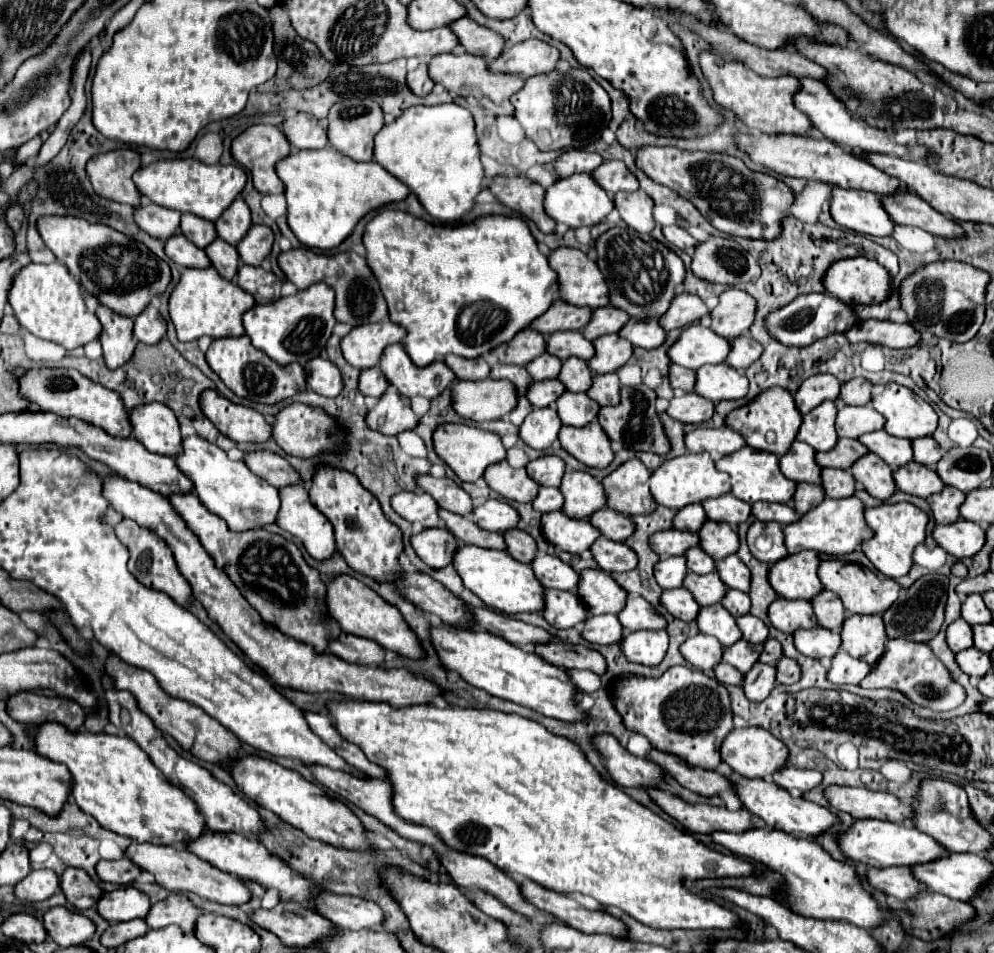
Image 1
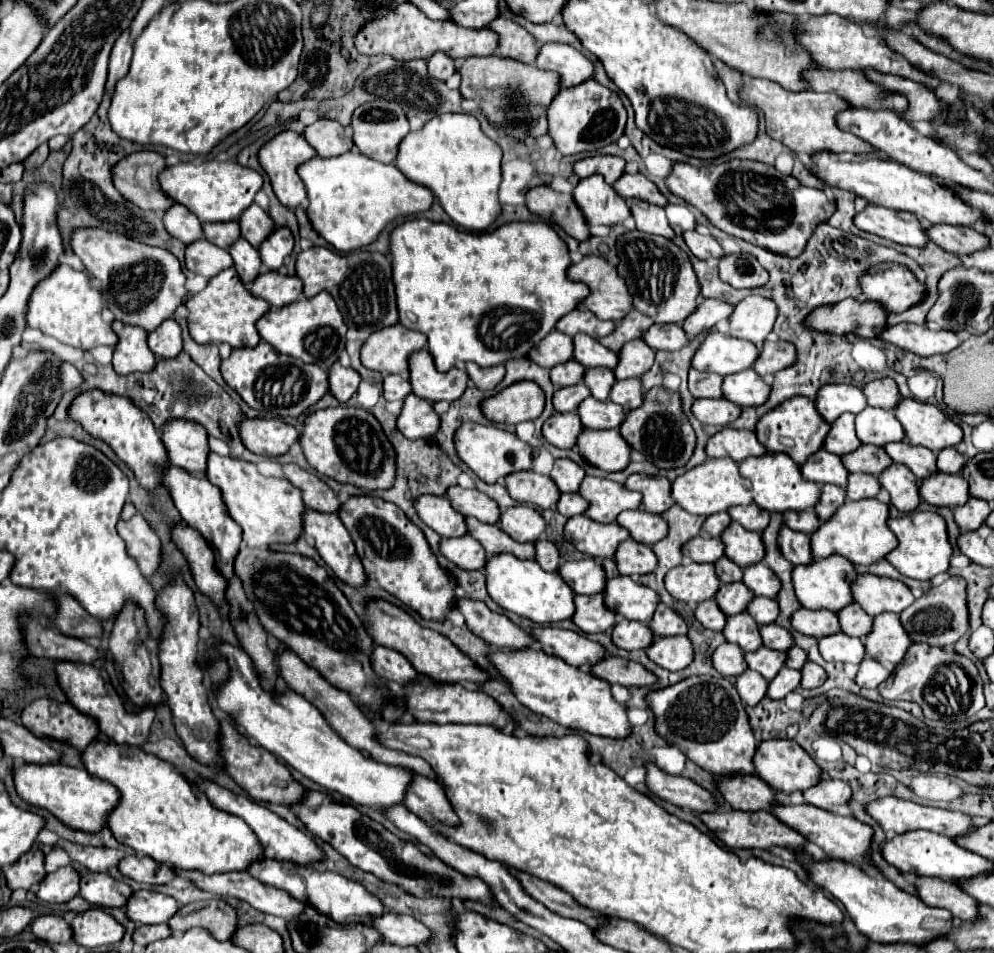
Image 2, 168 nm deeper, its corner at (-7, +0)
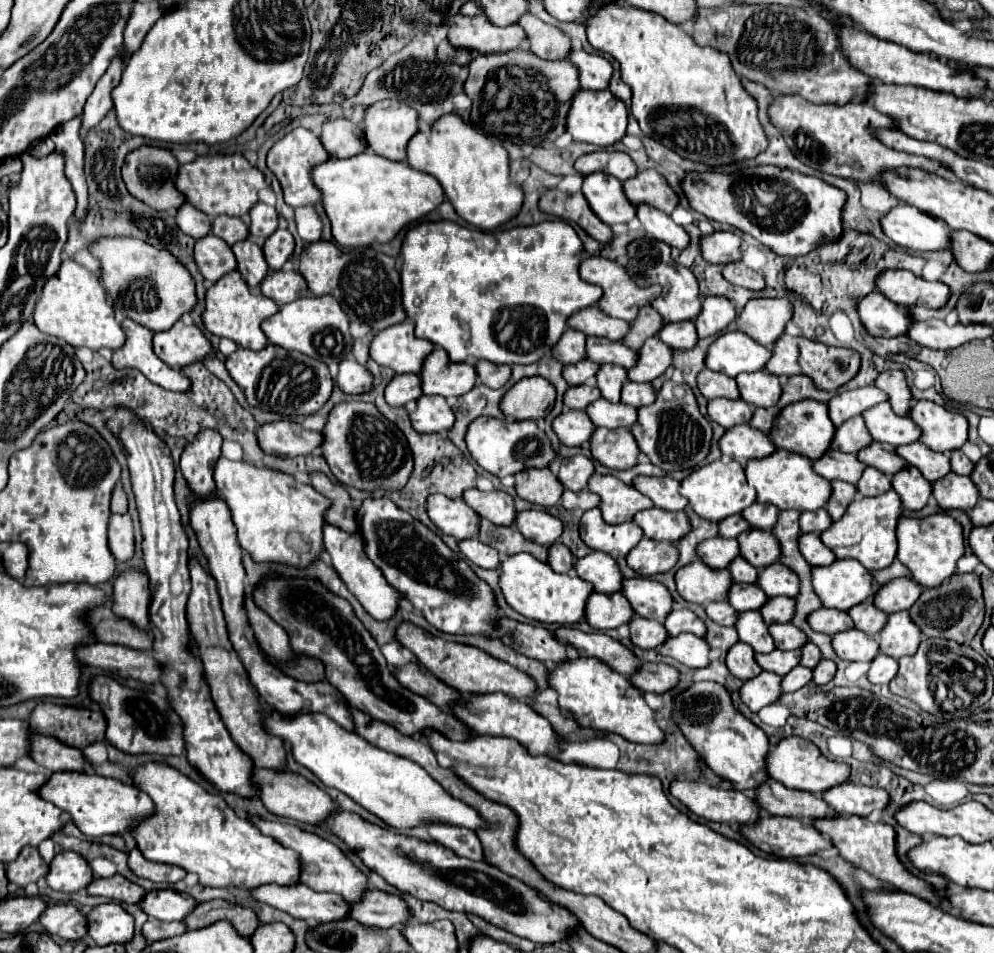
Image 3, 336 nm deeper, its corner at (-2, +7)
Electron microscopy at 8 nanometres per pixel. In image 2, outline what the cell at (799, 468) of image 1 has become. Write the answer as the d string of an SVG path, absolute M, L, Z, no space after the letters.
M825 449L817 451L813 457L809 457L809 463L801 465L801 473L807 477L807 481L815 483L833 483L839 487L847 485L849 471L845 469L839 455L833 455Z

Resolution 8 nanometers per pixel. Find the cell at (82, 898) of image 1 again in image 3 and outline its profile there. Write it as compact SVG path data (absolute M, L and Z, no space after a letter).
M114 874L110 878L94 878L86 890L92 896L106 896L118 902L128 902L128 904L136 904L146 892L142 886L130 882L120 874Z

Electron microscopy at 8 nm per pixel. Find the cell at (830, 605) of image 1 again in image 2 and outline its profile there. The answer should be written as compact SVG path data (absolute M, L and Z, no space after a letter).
M859 603L841 609L841 613L837 615L841 621L841 629L851 637L867 637L873 629L873 617L869 617Z

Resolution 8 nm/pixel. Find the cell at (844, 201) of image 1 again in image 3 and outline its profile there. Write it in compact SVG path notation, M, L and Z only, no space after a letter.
M896 204L880 218L884 234L908 250L942 250L950 246L950 228L908 204Z

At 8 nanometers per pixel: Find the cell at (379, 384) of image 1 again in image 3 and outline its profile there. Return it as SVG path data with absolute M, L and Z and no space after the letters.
M396 374L384 390L386 402L390 406L402 406L410 400L416 400L422 394L418 374Z

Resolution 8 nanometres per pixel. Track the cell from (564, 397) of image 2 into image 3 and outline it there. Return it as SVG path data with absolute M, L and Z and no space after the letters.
M580 384L580 386L570 386L564 392L564 406L574 408L574 410L584 410L590 402L600 398L600 390L592 384Z

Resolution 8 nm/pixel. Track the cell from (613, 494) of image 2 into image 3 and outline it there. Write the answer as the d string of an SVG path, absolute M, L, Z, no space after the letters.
M594 474L592 480L588 480L588 490L600 496L600 512L604 522L608 524L620 524L626 520L632 520L632 516L638 510L652 508L652 500L648 500L644 494L640 494L634 486L628 486L620 482L612 474Z

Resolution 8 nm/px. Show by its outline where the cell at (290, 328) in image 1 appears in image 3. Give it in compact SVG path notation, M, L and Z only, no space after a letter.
M306 296L280 306L278 314L272 314L262 322L262 332L268 336L268 342L276 346L308 354L310 358L324 360L332 376L336 376L338 362L344 360L352 348L352 338L348 332L348 316L332 296L318 296L318 298Z

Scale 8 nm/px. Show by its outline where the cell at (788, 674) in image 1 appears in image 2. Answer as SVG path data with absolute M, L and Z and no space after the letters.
M807 661L807 663L805 663L805 669L801 671L801 675L803 675L803 679L801 679L801 687L805 687L805 689L821 687L821 685L825 683L825 679L827 679L825 669L819 667L819 665L813 663L813 661Z

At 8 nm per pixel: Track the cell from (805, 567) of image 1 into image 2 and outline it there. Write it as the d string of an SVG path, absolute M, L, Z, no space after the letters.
M833 555L827 559L819 559L811 565L797 565L793 569L793 585L795 585L795 593L797 599L801 601L801 605L805 609L827 609L827 611L841 611L843 607L853 603L853 593L851 593L851 583L855 581L857 571L855 565L841 557L841 555Z

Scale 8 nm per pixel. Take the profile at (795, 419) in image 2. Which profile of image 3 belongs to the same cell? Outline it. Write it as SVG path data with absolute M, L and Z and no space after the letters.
M800 400L792 402L786 408L780 410L774 430L768 432L768 438L776 448L792 450L796 454L802 454L810 460L818 460L830 446L834 434L834 424L828 418L828 406L824 402L812 402L812 400Z

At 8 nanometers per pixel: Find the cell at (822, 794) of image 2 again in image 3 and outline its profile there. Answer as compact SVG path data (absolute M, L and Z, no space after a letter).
M842 782L832 790L826 790L822 798L842 816L870 816L874 810L882 810L888 804L888 792L880 788L868 788L862 784Z

